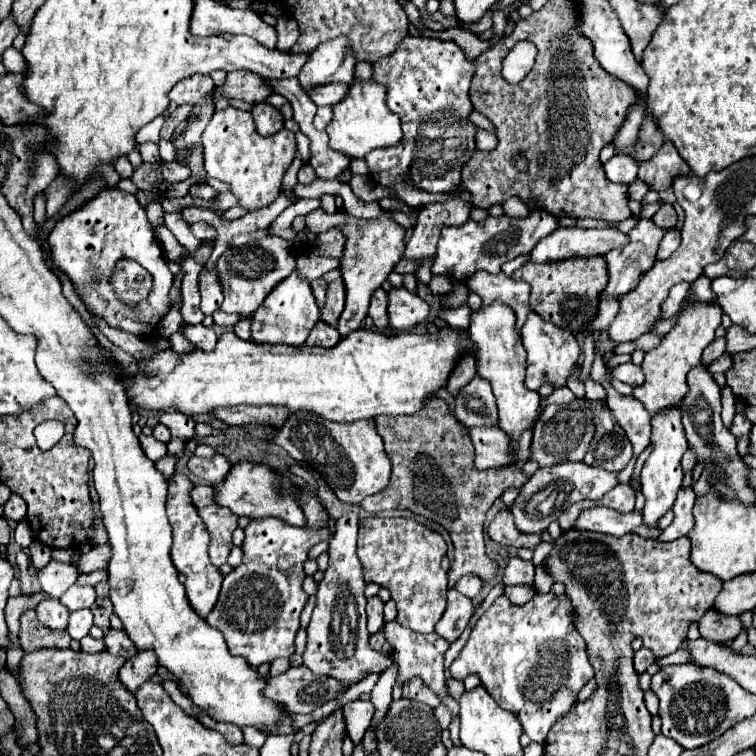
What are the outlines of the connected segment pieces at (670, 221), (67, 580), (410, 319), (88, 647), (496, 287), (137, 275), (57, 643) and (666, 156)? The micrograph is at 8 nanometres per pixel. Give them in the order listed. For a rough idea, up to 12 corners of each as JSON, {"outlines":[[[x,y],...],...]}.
{"outlines":[[[664,203],[652,217],[660,229],[672,229],[678,215],[672,205]],[[52,559],[38,579],[54,599],[76,583],[78,569]],[[404,287],[388,291],[388,323],[410,331],[428,305]],[[86,635],[82,651],[102,653],[106,649],[102,639],[92,639]],[[474,273],[468,289],[484,303],[504,301],[516,331],[530,313],[530,285],[504,273]],[[118,263],[112,285],[130,305],[146,299],[152,283],[142,265]],[[34,609],[20,619],[20,647],[66,649],[66,631],[42,627]],[[670,141],[646,163],[638,179],[664,191],[676,175],[688,175],[686,161]]]}

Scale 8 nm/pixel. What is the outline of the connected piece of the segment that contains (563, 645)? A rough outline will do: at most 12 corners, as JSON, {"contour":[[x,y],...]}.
{"contour":[[500,595],[450,675],[532,741],[594,677],[566,595]]}

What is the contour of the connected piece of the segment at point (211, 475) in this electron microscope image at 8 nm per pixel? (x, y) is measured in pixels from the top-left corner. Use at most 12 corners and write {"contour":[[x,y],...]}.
{"contour":[[216,453],[212,459],[190,457],[188,469],[214,483],[224,479],[230,463]]}

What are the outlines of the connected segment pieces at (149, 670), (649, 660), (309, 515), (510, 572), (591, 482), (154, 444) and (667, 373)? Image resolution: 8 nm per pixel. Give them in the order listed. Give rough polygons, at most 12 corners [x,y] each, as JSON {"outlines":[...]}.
{"outlines":[[[138,651],[120,671],[130,691],[150,681],[158,669],[154,651]],[[644,647],[634,653],[634,669],[644,673],[656,661]],[[308,487],[304,527],[248,523],[242,565],[206,623],[260,667],[294,653],[308,551],[330,537]],[[512,557],[502,573],[504,585],[532,585],[534,565]],[[586,463],[540,467],[512,503],[520,533],[542,533],[616,475]],[[140,435],[144,453],[158,461],[166,455],[166,445],[154,437]],[[688,305],[642,361],[634,397],[658,415],[688,393],[686,375],[714,341],[722,311]]]}

